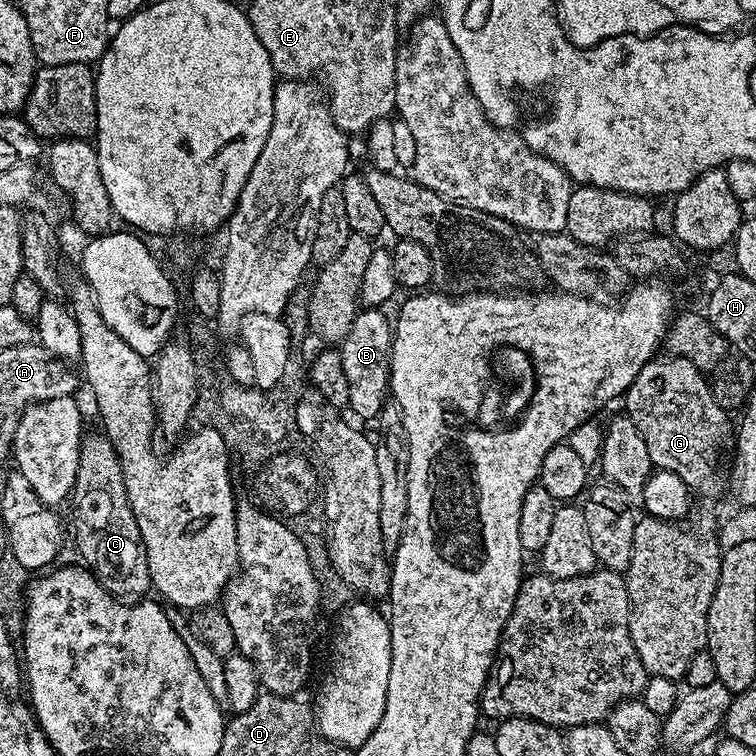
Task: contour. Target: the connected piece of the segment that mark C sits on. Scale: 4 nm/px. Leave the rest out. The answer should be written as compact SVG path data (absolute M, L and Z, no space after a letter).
M96 430L83 437L80 442L80 453L78 454L78 474L76 475L76 481L72 487L72 495L70 497L70 505L72 504L72 530L70 526L70 532L76 535L76 548L80 551L80 556L85 565L90 569L93 576L99 580L102 587L108 592L112 593L117 598L144 598L149 595L152 588L152 575L148 569L148 563L146 562L146 550L144 549L144 543L142 542L142 534L138 530L138 522L134 518L134 510L130 510L130 502L128 501L128 495L126 494L126 482L124 481L124 475L122 474L122 466L120 465L120 459L118 454L114 450L114 446L108 441L107 436L103 431Z

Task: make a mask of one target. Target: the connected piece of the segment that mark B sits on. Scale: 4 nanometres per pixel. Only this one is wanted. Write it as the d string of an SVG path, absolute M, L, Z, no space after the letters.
M365 307L357 311L346 338L338 345L342 370L346 370L346 386L350 386L348 408L354 415L361 416L368 422L375 421L385 400L390 396L394 324L382 313L384 312L379 307Z

